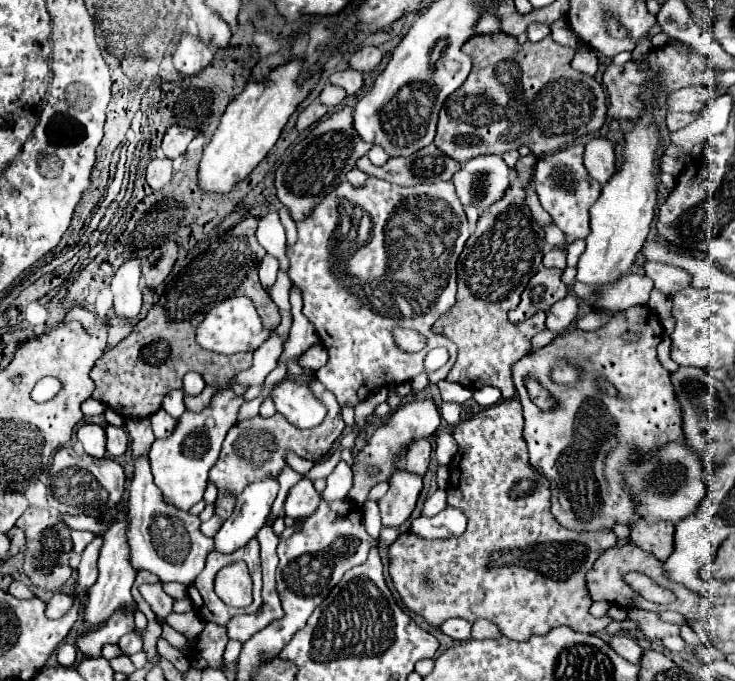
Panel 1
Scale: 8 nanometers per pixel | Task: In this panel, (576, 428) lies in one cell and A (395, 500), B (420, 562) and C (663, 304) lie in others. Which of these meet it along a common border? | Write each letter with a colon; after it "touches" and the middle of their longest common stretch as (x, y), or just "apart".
A: apart
B: touches (547, 479)
C: touches (654, 312)

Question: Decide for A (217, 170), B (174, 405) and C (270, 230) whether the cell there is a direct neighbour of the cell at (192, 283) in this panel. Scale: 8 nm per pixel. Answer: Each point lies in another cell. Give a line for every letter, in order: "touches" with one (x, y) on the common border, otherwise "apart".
A: apart
B: touches (167, 393)
C: touches (257, 239)

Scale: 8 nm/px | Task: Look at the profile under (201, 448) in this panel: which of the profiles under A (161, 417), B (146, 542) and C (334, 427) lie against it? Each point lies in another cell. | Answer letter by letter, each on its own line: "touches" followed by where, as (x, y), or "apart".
A: touches (171, 431)
B: touches (159, 489)
C: touches (220, 451)

